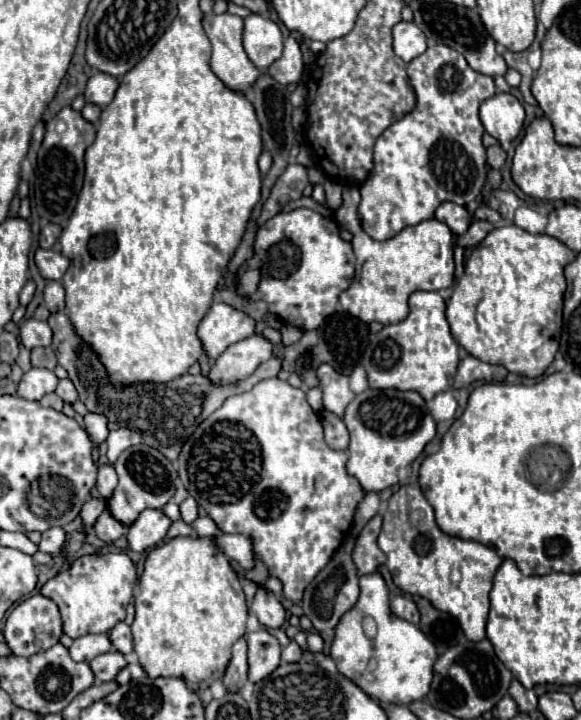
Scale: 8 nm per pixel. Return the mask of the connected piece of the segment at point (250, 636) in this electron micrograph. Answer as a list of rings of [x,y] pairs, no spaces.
[[[258,630],[258,632],[248,632],[246,634],[248,642],[248,664],[250,664],[250,682],[258,682],[266,678],[274,668],[280,664],[280,642],[268,632],[268,630]]]

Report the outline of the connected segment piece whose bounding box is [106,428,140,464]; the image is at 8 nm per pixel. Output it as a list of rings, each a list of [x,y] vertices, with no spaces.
[[[118,428],[108,434],[106,444],[108,444],[108,460],[114,464],[126,448],[140,444],[140,436],[138,436],[138,432],[130,430],[130,428]]]

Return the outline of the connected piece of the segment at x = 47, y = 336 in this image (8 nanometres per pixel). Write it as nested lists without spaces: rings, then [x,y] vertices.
[[[30,318],[20,328],[20,340],[28,350],[32,350],[36,346],[50,346],[52,330],[50,330],[48,322],[40,322],[36,318]]]

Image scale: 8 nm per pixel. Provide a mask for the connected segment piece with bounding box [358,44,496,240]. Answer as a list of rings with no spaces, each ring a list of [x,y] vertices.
[[[444,44],[430,46],[422,56],[414,58],[406,70],[416,92],[416,108],[378,136],[374,146],[374,168],[360,186],[362,200],[358,204],[358,216],[362,230],[374,240],[390,240],[406,226],[430,220],[442,202],[466,206],[480,194],[486,182],[486,150],[482,146],[484,126],[478,118],[478,108],[496,94],[494,80],[474,72],[458,52]]]

